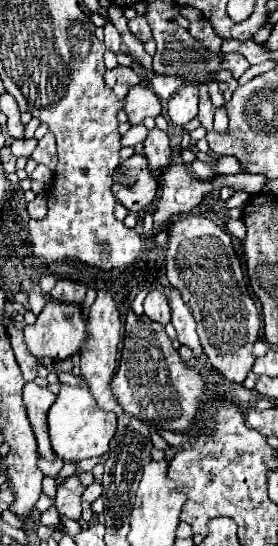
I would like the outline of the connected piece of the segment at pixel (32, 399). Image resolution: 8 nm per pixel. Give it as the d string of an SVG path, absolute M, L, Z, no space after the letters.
M28 382L24 386L24 394L22 394L22 400L24 400L24 406L26 406L26 414L28 414L28 420L34 428L34 434L36 434L36 440L38 440L38 452L44 456L44 458L56 458L54 452L52 452L52 446L50 446L50 438L48 438L48 424L46 424L46 414L50 410L50 406L54 404L56 396L48 390L48 388L40 388L36 386L34 382Z

